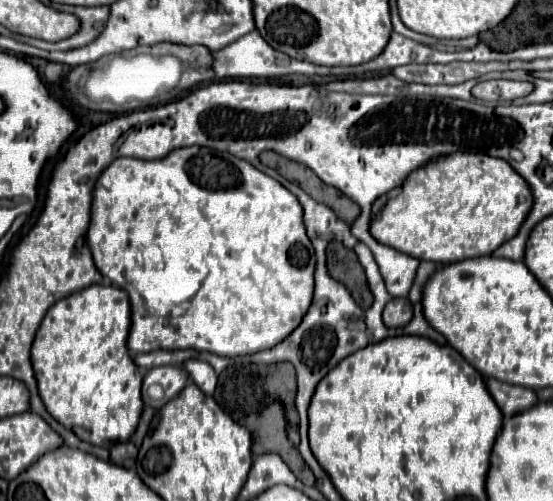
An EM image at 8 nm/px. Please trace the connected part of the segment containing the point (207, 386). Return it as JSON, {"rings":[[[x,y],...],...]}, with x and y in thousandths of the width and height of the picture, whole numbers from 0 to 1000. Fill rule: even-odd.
{"rings":[[[340,717],[340,721],[333,725],[333,737],[336,737],[336,745],[340,745],[340,756],[344,756],[347,764],[354,764],[354,768],[365,776],[369,788],[383,788],[383,784],[387,784],[394,749],[391,749],[391,741],[387,741],[376,725],[358,721],[358,717]]]}

